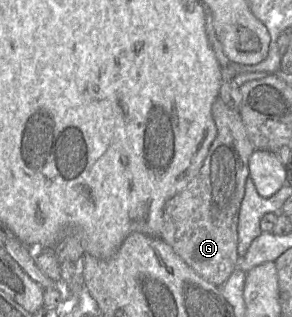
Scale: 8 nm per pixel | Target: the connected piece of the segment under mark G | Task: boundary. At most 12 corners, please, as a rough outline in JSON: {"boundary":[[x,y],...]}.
{"boundary":[[213,102],[217,135],[166,202],[161,238],[221,287],[238,268],[250,142]]}

